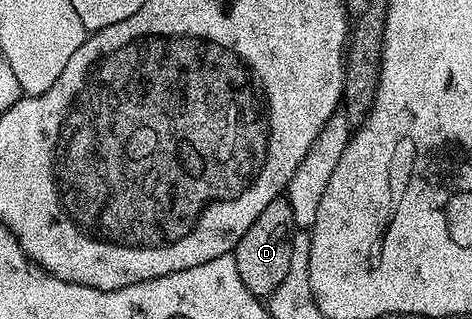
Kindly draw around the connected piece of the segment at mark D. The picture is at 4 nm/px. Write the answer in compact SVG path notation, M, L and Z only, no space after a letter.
M282 196L267 204L259 216L255 216L255 224L243 232L239 244L232 252L235 264L239 268L239 280L247 284L247 288L256 298L265 300L283 284L283 276L287 276L287 268L291 268L291 248L293 235L298 229L291 216L291 204L288 197Z

